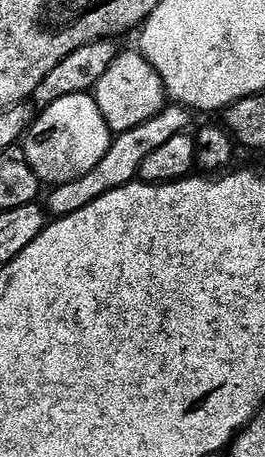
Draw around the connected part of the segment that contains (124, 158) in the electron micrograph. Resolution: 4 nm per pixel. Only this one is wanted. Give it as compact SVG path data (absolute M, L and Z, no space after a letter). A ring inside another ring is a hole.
M169 104L157 115L145 120L143 124L139 124L129 131L118 133L109 146L107 156L103 156L103 160L99 160L99 164L95 168L91 168L91 172L87 172L87 176L70 182L58 182L50 189L53 191L49 194L48 213L54 219L66 218L87 208L87 204L95 204L95 200L99 200L99 196L107 196L107 192L115 192L115 188L128 186L140 175L143 160L147 160L147 156L151 156L151 152L155 152L160 146L167 144L167 140L172 140L174 136L186 133L190 129L189 117L191 114L186 107Z

